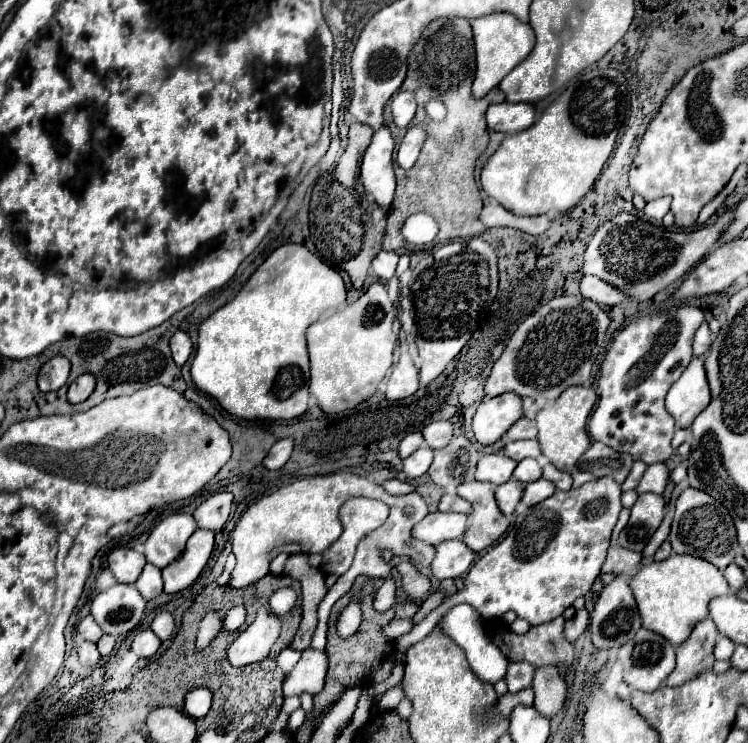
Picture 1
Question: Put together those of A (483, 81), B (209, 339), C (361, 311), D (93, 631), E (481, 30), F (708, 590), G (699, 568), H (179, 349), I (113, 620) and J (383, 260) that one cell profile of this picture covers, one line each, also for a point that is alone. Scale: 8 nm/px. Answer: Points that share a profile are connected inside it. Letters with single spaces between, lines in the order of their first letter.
A E
B
C
D
F G
H
I
J

